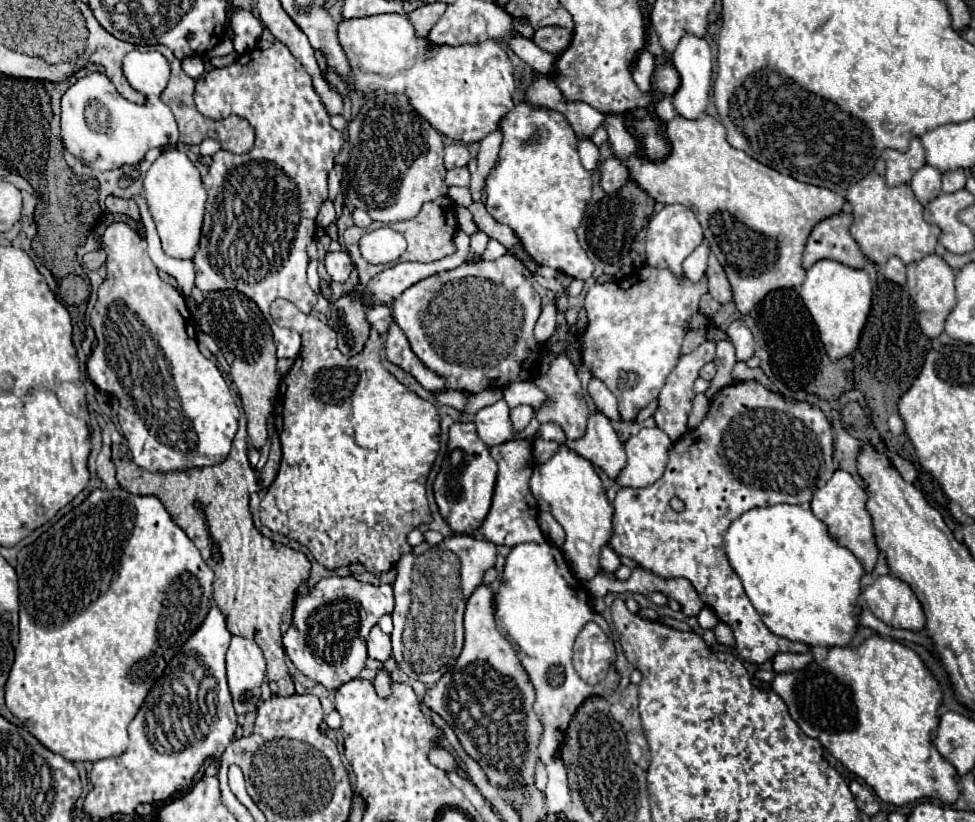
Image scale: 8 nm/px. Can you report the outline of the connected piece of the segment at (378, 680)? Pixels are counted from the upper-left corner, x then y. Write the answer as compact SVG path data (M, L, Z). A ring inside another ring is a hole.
M383 669L383 671L379 671L377 673L377 677L375 677L375 681L373 681L373 685L375 685L375 689L377 689L377 695L379 697L387 697L389 693L391 693L391 677L389 677L389 673Z

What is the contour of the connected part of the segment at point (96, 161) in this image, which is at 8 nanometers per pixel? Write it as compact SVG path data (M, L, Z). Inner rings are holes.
M89 73L81 77L61 99L61 139L65 149L85 161L85 165L99 171L135 165L153 147L173 147L177 137L179 131L175 117L159 97L147 99L145 105L131 103L119 95L105 73Z

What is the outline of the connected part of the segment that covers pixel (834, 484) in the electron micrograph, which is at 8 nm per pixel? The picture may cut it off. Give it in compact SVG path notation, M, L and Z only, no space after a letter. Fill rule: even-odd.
M839 469L833 473L831 481L813 495L811 511L817 519L821 519L829 527L829 533L833 537L837 537L837 541L843 547L847 547L865 565L865 571L871 573L875 567L877 555L879 555L879 547L875 543L873 521L871 521L871 515L869 515L865 503L867 503L865 487L861 487L851 473Z

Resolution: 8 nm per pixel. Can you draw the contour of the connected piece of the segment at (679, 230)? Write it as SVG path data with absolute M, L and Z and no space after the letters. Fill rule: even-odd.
M665 205L659 213L653 215L653 219L649 221L647 227L647 235L645 235L645 255L647 255L647 263L661 267L661 269L671 269L673 273L681 273L681 263L687 255L693 253L693 249L703 241L703 229L699 225L699 221L695 219L693 211L687 209L685 205Z

